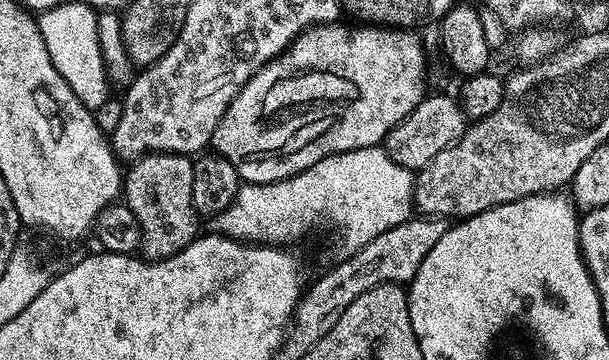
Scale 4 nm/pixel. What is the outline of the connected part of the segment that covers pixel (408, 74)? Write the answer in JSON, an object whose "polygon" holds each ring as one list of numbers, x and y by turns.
{"polygon":[[320,23,306,29,280,57,274,57,271,62,262,65,252,75,249,83,245,83,245,87,241,87,241,91,237,91,237,95,233,99,233,103,229,103,225,115,221,115,221,123,217,123,217,131,213,131,211,136,210,148,218,156,229,159,229,163,233,163,233,167,237,167,240,182,264,185,274,181,283,181,286,177,292,177,313,167,313,163,325,159,330,153,344,153,345,151,357,151,358,148,382,146,386,142,387,132,393,127,397,127,397,123,401,123,401,119,405,119,405,115,409,115,409,111,413,111,413,107,417,107,423,102,425,96,423,80,427,77,427,57,423,54,422,43,411,34,414,32,403,31,401,32,403,34,399,34,400,30,395,27,370,27,367,25,363,25,361,29,350,29,349,26,343,24]]}

